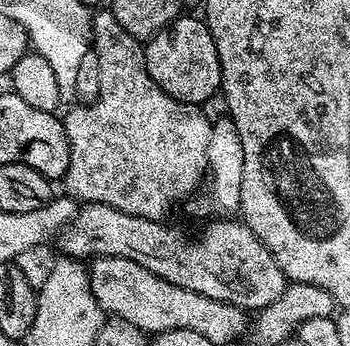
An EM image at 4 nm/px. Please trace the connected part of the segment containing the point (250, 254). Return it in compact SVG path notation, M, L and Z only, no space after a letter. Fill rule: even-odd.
M91 201L83 204L79 208L78 214L59 231L56 238L56 249L59 254L75 259L93 259L95 257L132 259L132 263L140 263L140 267L152 271L152 275L156 275L160 279L168 279L168 283L176 283L176 287L196 291L196 295L204 295L208 299L223 301L247 311L257 311L268 307L268 303L276 303L276 299L280 299L280 295L284 295L288 282L282 273L282 268L268 251L268 247L264 247L264 243L260 243L258 236L241 219L214 219L211 221L214 222L203 231L199 241L185 245L162 221L144 219L140 215L128 215L116 211L116 207L108 207L99 201Z

